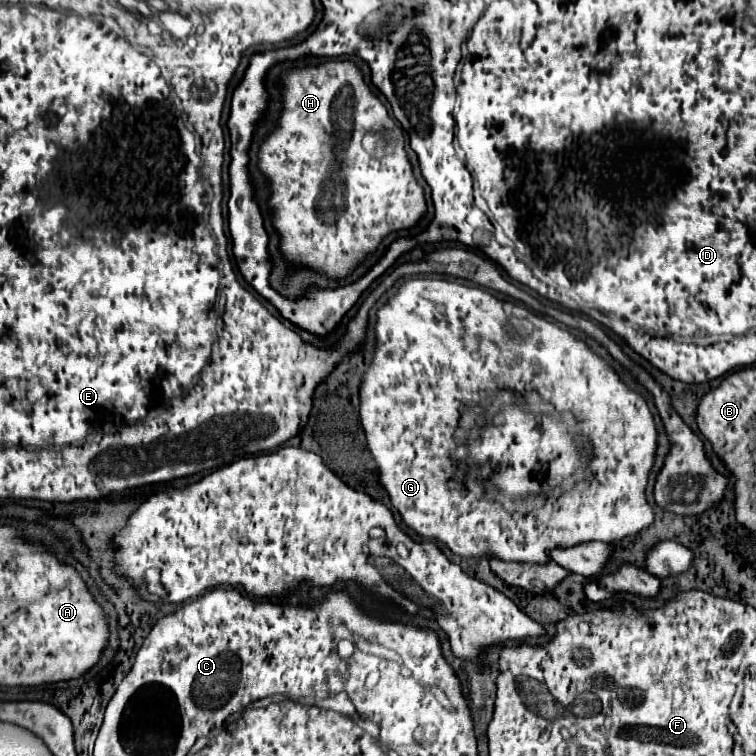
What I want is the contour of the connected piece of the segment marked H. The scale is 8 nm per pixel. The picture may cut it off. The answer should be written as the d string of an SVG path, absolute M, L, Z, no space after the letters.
M328 61L318 67L304 67L304 69L294 69L288 71L282 77L284 83L284 111L278 129L270 133L270 137L262 143L260 147L260 163L258 167L266 177L272 181L272 197L270 197L270 207L274 209L274 227L280 233L280 249L288 257L288 261L308 265L312 269L324 271L328 277L344 277L348 275L368 253L372 253L382 237L386 237L392 231L398 229L408 229L416 225L416 221L426 213L426 199L424 199L424 189L416 183L412 175L412 167L408 163L406 151L404 151L404 133L402 127L388 115L386 107L382 101L368 89L368 85L362 79L362 73L358 67L350 61Z

